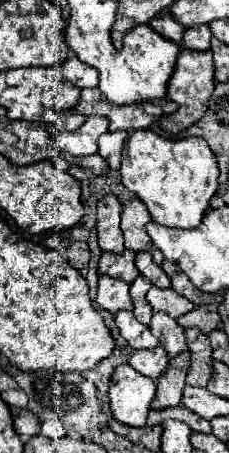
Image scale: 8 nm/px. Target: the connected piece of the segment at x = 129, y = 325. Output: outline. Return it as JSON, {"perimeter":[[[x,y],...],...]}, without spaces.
{"perimeter":[[[119,311],[115,315],[115,323],[121,331],[121,335],[125,337],[125,341],[133,347],[133,349],[153,349],[159,345],[159,339],[145,327],[141,325],[131,311]]]}

